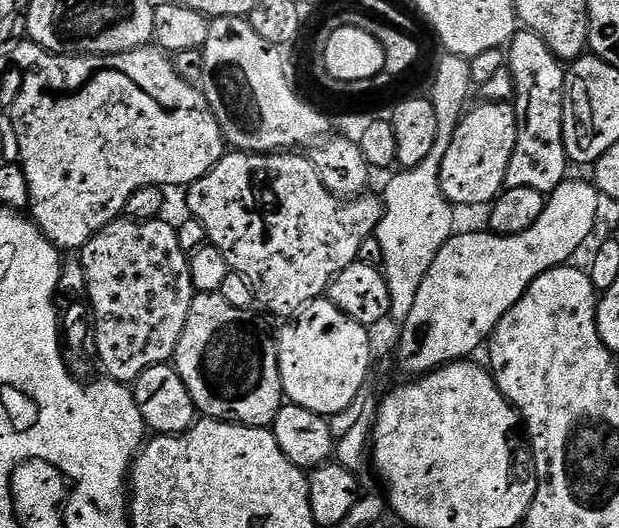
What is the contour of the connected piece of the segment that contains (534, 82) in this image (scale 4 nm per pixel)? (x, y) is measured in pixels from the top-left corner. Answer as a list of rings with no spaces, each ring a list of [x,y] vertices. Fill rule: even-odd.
[[[521,28],[519,32],[517,32],[516,36],[512,38],[510,44],[507,46],[506,52],[508,55],[508,64],[506,68],[508,72],[511,73],[512,75],[512,88],[514,90],[514,108],[516,110],[516,118],[518,119],[518,139],[516,140],[516,146],[514,147],[514,155],[510,155],[510,167],[506,171],[506,179],[504,180],[504,188],[505,189],[517,189],[518,187],[526,187],[527,185],[532,185],[533,183],[540,183],[536,181],[552,181],[551,183],[559,183],[565,180],[565,178],[569,176],[568,169],[570,170],[570,162],[569,162],[568,156],[566,155],[566,147],[564,146],[564,103],[566,100],[566,65],[565,65],[565,62],[561,61],[560,58],[555,57],[555,55],[552,54],[548,44],[546,44],[546,42],[543,41],[543,39],[541,39],[540,36],[537,35],[537,33],[531,33],[530,30],[525,29],[525,28]]]

